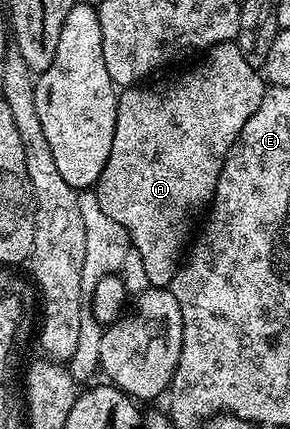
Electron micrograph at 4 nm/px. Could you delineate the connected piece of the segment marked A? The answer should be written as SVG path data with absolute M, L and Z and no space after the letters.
M235 41L214 45L200 61L197 67L190 68L185 75L169 83L160 83L157 87L137 85L119 92L114 145L110 145L106 169L102 169L102 177L94 188L98 205L102 205L102 213L108 214L113 221L118 221L118 225L122 225L122 229L126 229L131 250L142 257L150 287L171 288L174 273L180 270L182 256L193 238L192 226L196 218L198 223L205 214L206 205L211 204L222 165L238 133L242 133L242 125L246 125L246 121L254 117L254 109L262 105L266 90L263 74L247 63Z

